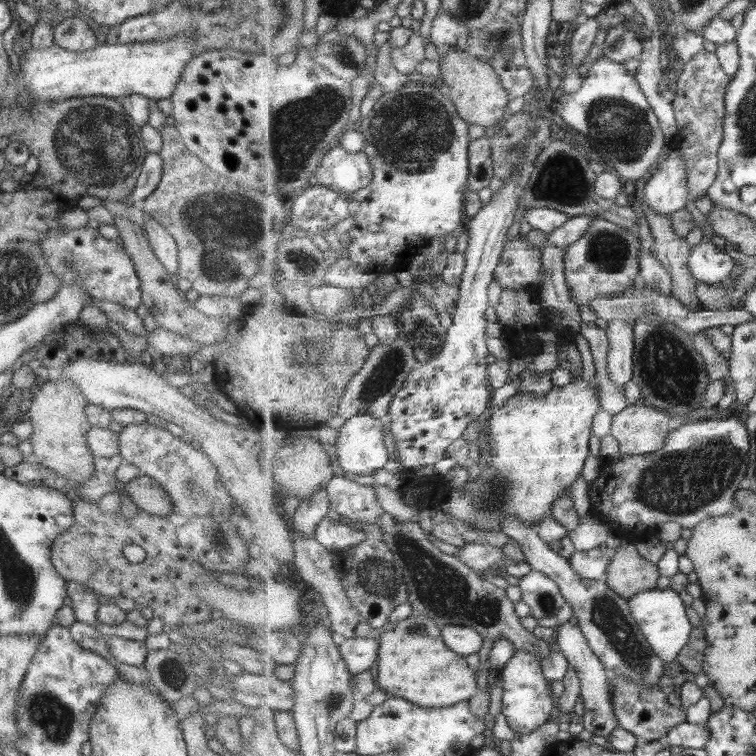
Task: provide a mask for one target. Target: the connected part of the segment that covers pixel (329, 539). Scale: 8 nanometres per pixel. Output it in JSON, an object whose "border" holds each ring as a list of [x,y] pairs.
{"border":[[[327,517],[319,523],[315,537],[331,552],[348,549],[351,545],[356,545],[367,538],[363,531],[354,530],[339,520],[331,520]]]}

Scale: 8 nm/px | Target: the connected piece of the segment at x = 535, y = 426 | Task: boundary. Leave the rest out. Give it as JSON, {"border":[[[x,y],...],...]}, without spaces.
{"border":[[[582,377],[573,378],[568,385],[553,387],[544,395],[517,393],[489,418],[492,460],[481,466],[481,474],[473,483],[468,480],[462,488],[449,491],[442,510],[480,531],[498,533],[502,531],[502,518],[515,514],[523,522],[538,526],[541,518],[551,512],[557,498],[577,480],[579,474],[581,476],[585,460],[591,453],[594,418],[601,409],[600,393]]]}

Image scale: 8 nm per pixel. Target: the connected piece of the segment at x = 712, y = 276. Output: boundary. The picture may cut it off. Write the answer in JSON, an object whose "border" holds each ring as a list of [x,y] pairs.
{"border":[[[709,241],[692,247],[689,266],[697,280],[719,285],[732,276],[735,260]]]}

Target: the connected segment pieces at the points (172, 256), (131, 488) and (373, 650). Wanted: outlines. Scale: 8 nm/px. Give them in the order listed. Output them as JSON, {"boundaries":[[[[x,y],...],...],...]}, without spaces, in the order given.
{"boundaries":[[[[143,214],[143,228],[145,228],[144,235],[149,247],[151,247],[151,252],[167,271],[167,274],[175,278],[178,267],[178,255],[177,245],[173,241],[173,237],[165,232],[161,225],[155,223],[155,220],[151,219],[149,215]]],[[[139,475],[124,484],[124,491],[138,510],[155,516],[167,517],[172,512],[168,494],[160,484],[145,475]]],[[[351,638],[340,639],[338,647],[349,672],[357,677],[375,666],[380,644],[377,638]]]]}

